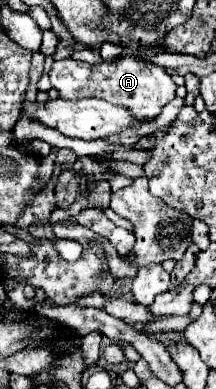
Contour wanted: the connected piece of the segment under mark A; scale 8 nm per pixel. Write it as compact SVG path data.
M120 56L110 64L100 62L94 66L66 58L52 64L50 80L62 100L102 98L106 102L130 108L130 112L142 120L156 118L176 92L176 84L172 82L170 74L164 72L164 68L160 68L158 64L152 64L146 56Z

